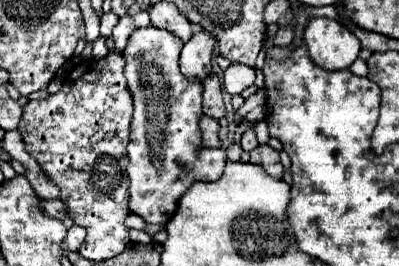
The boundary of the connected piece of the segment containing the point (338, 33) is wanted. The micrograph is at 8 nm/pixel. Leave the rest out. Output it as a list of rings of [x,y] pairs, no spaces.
[[[310,18],[304,28],[304,42],[310,58],[326,70],[350,68],[360,52],[360,40],[352,30],[330,18]]]

